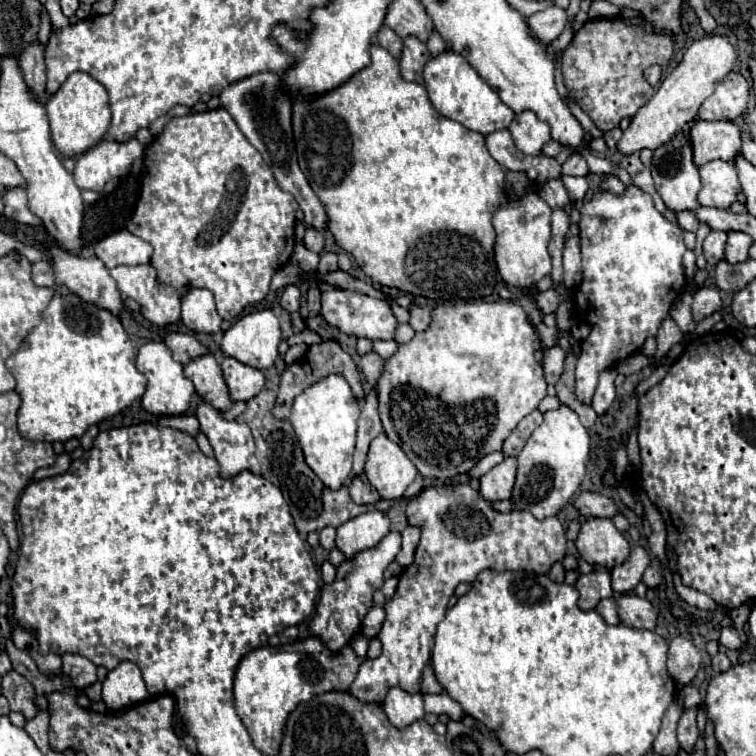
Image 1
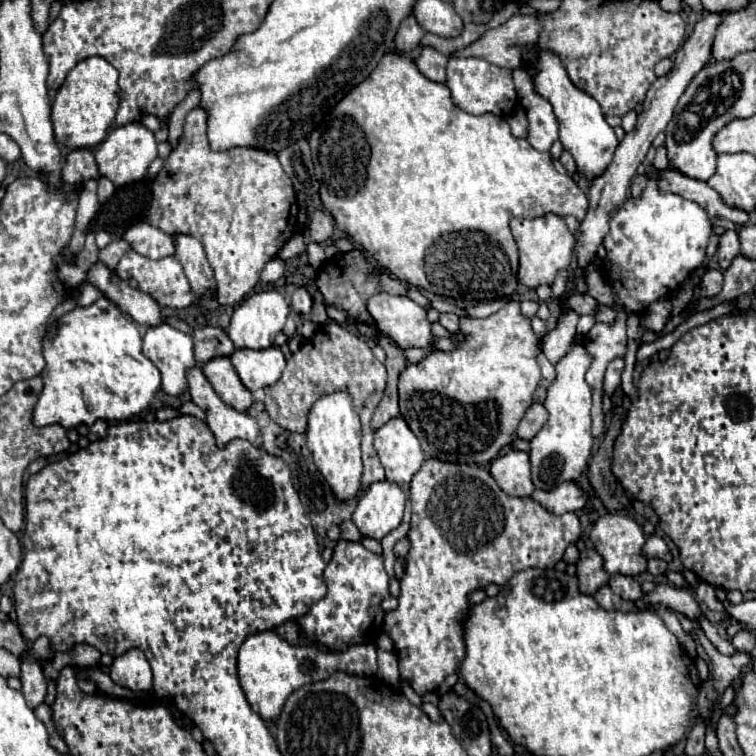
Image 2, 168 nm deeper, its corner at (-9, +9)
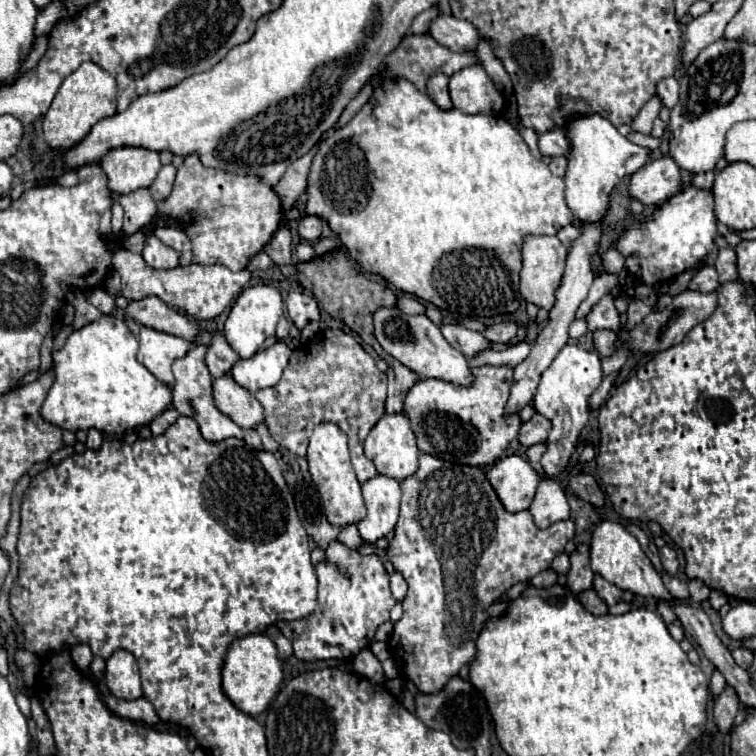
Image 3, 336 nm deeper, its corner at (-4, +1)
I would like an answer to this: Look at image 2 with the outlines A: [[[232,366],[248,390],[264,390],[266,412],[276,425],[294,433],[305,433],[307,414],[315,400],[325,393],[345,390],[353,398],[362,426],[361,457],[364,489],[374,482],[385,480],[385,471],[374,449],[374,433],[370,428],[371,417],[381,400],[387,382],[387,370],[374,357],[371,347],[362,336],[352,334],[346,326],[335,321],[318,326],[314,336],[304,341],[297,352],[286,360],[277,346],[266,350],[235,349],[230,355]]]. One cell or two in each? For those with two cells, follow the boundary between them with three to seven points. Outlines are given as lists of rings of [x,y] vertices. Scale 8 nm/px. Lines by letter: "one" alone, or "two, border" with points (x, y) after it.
A: two, border (287, 360), (279, 377), (273, 383), (263, 388)

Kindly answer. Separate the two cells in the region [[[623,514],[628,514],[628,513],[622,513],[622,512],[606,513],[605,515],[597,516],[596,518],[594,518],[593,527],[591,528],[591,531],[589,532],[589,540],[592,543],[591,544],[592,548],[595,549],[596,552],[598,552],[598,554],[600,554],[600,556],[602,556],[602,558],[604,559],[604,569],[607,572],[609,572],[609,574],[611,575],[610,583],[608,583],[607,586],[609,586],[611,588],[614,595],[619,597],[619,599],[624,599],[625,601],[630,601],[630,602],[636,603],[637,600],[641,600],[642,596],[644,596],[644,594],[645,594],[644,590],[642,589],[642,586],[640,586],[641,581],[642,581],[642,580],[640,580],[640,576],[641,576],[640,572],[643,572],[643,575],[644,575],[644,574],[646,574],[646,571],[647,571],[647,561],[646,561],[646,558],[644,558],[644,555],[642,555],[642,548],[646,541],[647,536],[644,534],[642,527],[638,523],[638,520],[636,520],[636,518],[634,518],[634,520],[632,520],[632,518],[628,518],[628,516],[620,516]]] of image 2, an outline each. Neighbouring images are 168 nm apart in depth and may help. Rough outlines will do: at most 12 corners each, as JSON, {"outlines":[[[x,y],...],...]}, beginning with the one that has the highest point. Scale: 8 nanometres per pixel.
{"outlines":[[[628,513],[594,518],[592,548],[610,575],[647,571],[647,536]],[[613,574],[607,586],[636,603],[645,594],[637,577]]]}

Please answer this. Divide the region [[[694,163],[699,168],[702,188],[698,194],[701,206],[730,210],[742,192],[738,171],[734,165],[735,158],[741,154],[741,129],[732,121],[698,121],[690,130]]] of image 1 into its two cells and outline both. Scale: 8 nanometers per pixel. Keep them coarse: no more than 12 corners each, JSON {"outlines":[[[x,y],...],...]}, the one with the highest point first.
{"outlines":[[[698,121],[690,130],[694,163],[735,162],[741,129]],[[734,162],[699,168],[701,206],[730,210],[742,192]]]}

